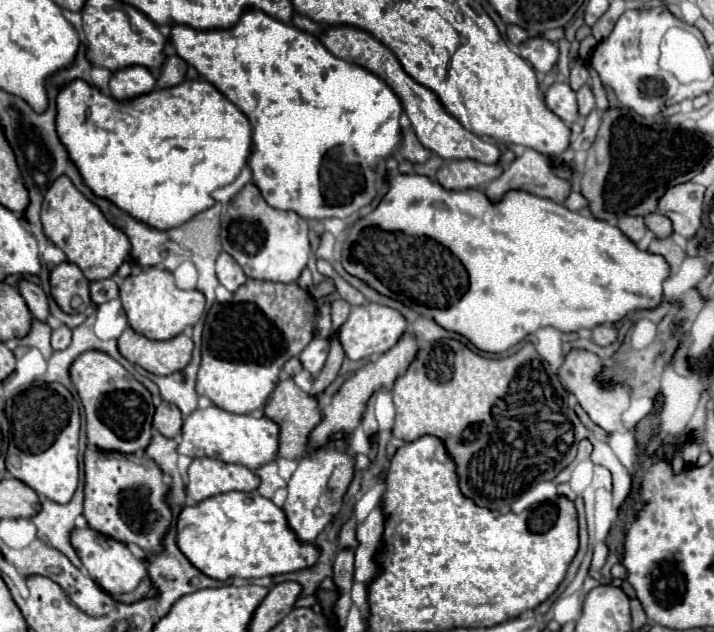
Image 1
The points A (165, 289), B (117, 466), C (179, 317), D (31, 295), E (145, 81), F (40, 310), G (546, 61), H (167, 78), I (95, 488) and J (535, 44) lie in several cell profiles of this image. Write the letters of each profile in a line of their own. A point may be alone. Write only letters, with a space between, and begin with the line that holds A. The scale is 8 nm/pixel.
A C
B I
D F
E
G J
H

